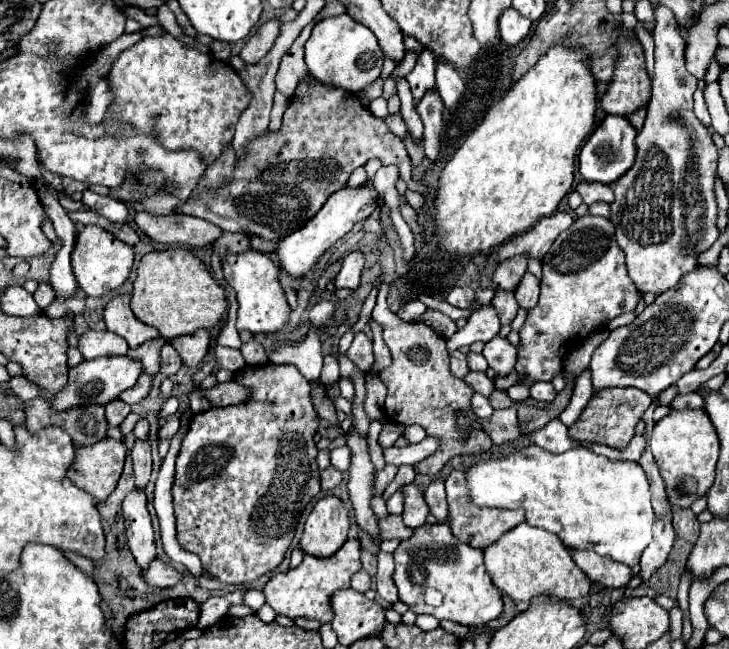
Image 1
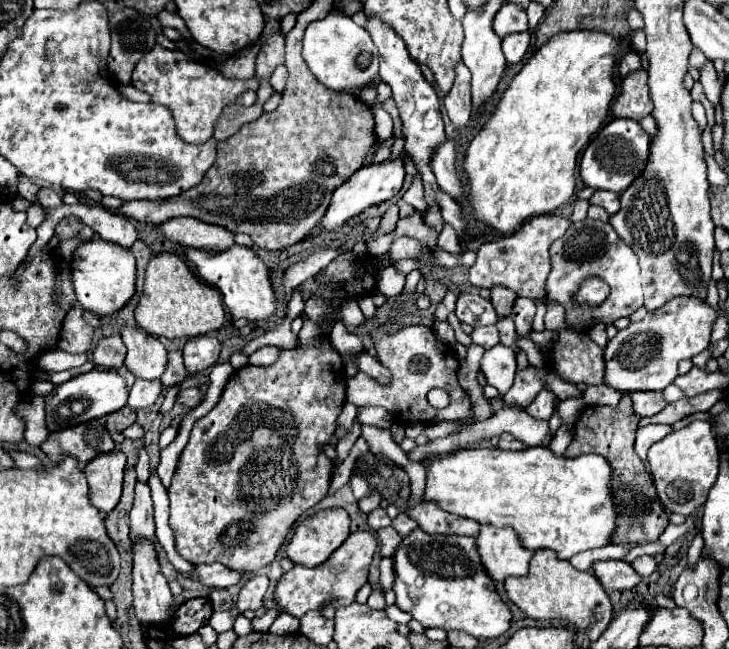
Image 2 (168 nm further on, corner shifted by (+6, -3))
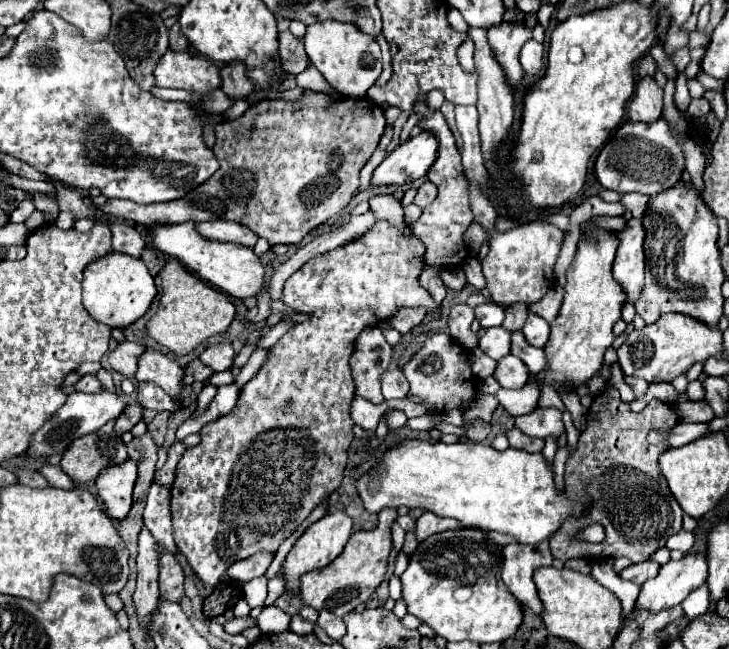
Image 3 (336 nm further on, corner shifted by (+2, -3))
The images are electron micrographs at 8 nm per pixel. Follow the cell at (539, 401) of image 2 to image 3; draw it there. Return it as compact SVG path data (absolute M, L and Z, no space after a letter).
M537 407L529 415L521 415L515 421L515 427L521 429L529 437L553 437L559 439L565 433L565 425L561 421L561 411L555 407Z

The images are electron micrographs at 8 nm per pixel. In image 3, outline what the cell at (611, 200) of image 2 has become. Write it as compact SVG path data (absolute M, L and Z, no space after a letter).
M627 193L627 195L621 197L619 203L625 205L627 211L633 213L633 217L641 219L641 217L645 215L647 207L649 207L649 197L645 197L645 195L641 195L641 193Z

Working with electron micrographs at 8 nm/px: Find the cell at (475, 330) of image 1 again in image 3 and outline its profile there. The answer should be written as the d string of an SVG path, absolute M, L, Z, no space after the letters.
M491 327L487 329L487 333L481 337L479 341L479 349L489 355L491 359L501 359L505 355L509 355L509 339L511 339L511 333L505 331L503 327Z

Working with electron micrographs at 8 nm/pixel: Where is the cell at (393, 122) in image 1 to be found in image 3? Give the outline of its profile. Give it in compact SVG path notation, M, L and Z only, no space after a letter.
M427 180L417 190L413 203L423 209L435 200L437 193L437 187L431 181Z

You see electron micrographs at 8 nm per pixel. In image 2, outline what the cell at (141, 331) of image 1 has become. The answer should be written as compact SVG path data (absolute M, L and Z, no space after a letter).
M121 325L121 339L125 343L127 359L125 365L135 377L159 379L165 371L167 351L157 337L129 325Z

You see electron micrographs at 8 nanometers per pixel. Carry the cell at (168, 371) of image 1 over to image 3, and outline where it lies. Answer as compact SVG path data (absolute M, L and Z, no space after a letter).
M199 359L191 361L187 367L185 367L185 385L191 385L195 381L207 381L209 377L213 375L213 369L211 367L205 367Z

